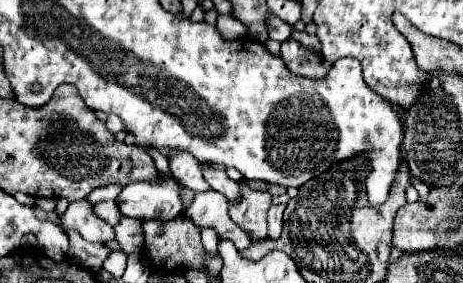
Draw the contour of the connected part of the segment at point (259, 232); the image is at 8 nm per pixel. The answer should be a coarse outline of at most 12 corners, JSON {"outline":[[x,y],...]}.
{"outline":[[239,186],[243,198],[229,208],[253,242],[267,238],[271,194]]}

